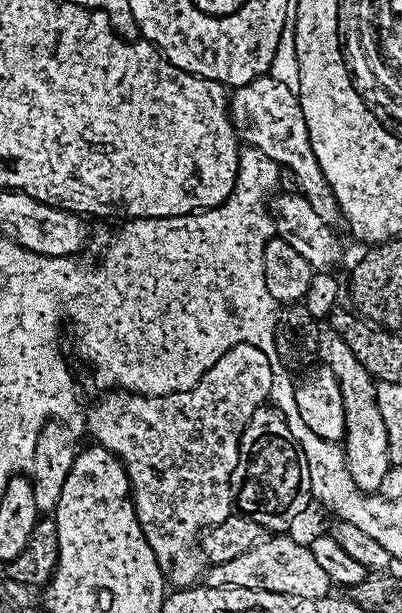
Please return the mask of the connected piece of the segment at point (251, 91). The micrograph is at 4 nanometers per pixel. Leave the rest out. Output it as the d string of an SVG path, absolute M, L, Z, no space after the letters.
M266 74L232 89L229 96L229 121L248 147L263 150L267 158L295 174L296 181L300 181L301 196L311 202L315 214L323 218L326 226L337 226L337 223L340 225L343 220L341 207L319 166L319 158L315 158L300 99L290 85L288 88L283 81L272 80L271 77L272 75Z

